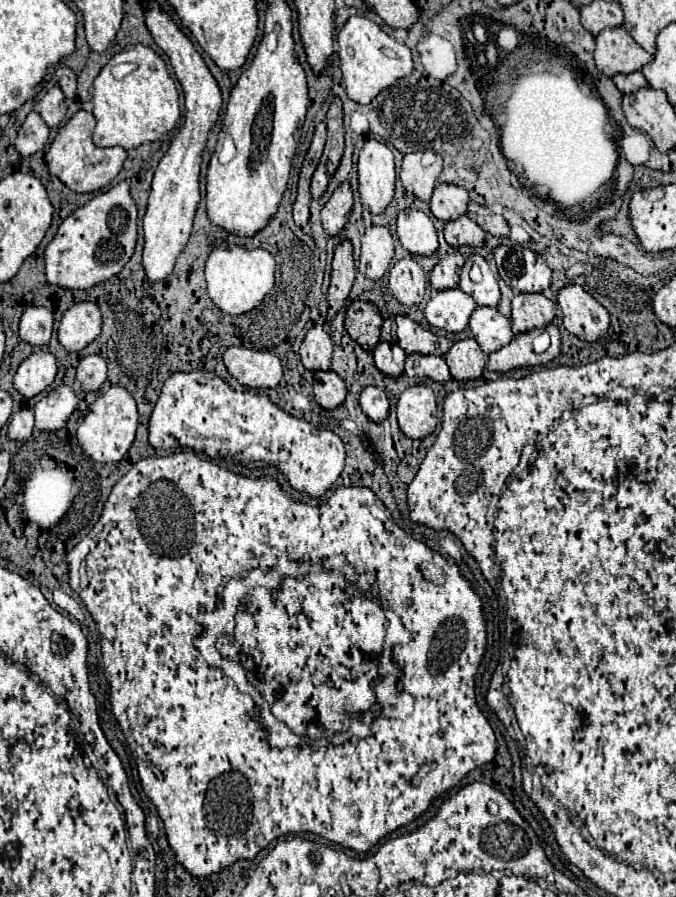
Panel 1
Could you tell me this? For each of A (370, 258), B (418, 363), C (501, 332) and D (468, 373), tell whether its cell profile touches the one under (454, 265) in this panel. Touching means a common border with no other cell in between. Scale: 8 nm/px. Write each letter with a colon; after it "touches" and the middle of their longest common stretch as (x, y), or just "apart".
A: apart
B: apart
C: apart
D: apart

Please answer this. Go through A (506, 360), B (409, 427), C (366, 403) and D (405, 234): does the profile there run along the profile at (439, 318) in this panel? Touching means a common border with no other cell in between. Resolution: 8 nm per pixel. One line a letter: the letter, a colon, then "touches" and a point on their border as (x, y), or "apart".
A: apart
B: apart
C: apart
D: apart

